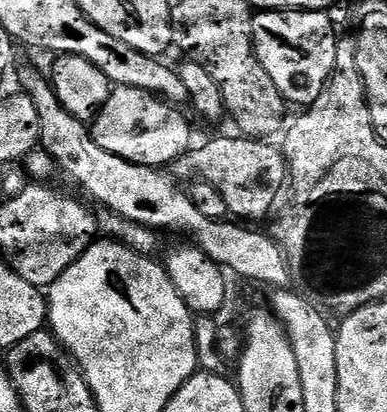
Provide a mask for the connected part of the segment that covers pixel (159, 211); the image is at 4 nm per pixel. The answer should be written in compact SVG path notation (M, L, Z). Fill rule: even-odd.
M36 70L22 71L19 89L28 94L30 100L34 100L34 108L38 108L38 121L42 123L42 132L40 133L42 149L56 161L57 167L63 173L65 170L98 205L105 206L105 211L124 218L126 221L147 226L157 232L173 230L176 234L185 234L188 237L185 239L191 240L199 246L200 251L206 257L214 260L225 271L231 272L233 270L238 277L245 278L248 282L261 282L264 286L270 286L269 288L284 288L289 285L288 259L280 251L280 245L277 244L271 233L259 234L256 228L249 228L236 220L202 216L202 212L198 212L198 208L194 204L191 193L187 189L183 190L180 187L183 185L179 181L173 180L167 173L150 166L135 166L132 162L122 160L122 156L108 154L106 148L98 148L89 123L78 121L74 116L70 116L70 112L66 112L66 108L62 108L51 81L45 75L43 78Z

